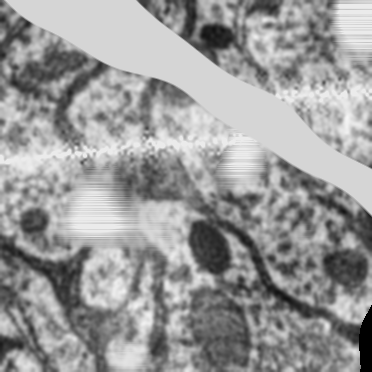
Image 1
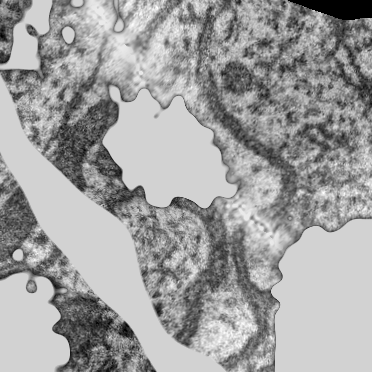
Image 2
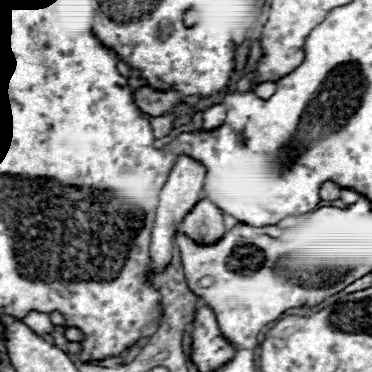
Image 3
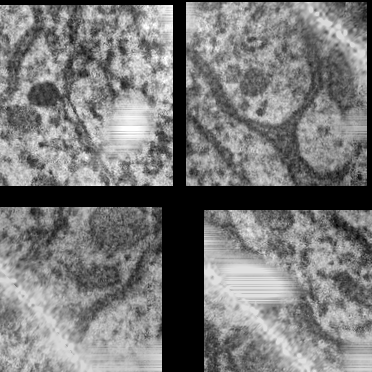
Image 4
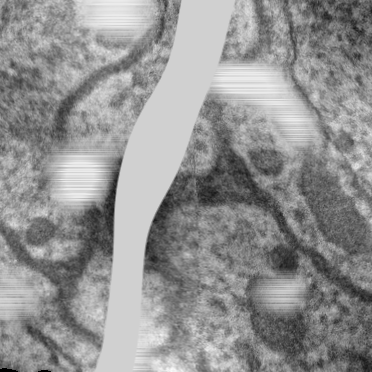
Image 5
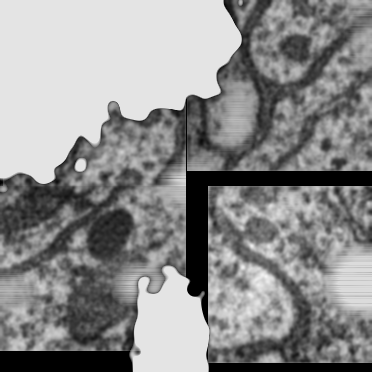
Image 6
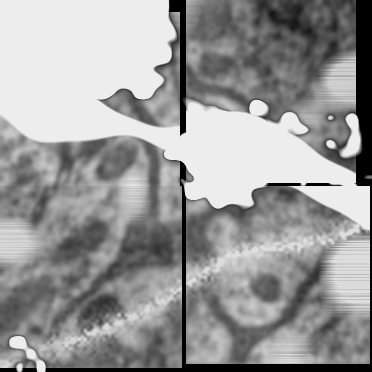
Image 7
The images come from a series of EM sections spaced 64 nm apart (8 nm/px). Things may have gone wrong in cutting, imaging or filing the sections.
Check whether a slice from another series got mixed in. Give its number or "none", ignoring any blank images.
3

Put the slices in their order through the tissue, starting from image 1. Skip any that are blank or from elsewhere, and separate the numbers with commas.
1, 4, 7, 6, 5, 2

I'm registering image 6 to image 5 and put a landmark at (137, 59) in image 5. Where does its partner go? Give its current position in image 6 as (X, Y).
(235, 250)

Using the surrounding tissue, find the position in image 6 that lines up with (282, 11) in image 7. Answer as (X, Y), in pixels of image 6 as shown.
(328, 196)

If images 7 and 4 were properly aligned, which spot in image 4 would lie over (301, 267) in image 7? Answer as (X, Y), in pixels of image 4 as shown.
(217, 59)

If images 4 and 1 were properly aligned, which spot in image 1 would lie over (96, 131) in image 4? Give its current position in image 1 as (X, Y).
(274, 73)

